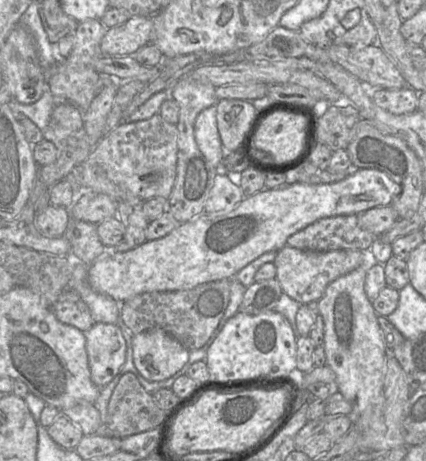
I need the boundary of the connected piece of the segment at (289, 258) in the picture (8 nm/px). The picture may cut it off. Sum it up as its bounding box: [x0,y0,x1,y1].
[274,245,364,305]

